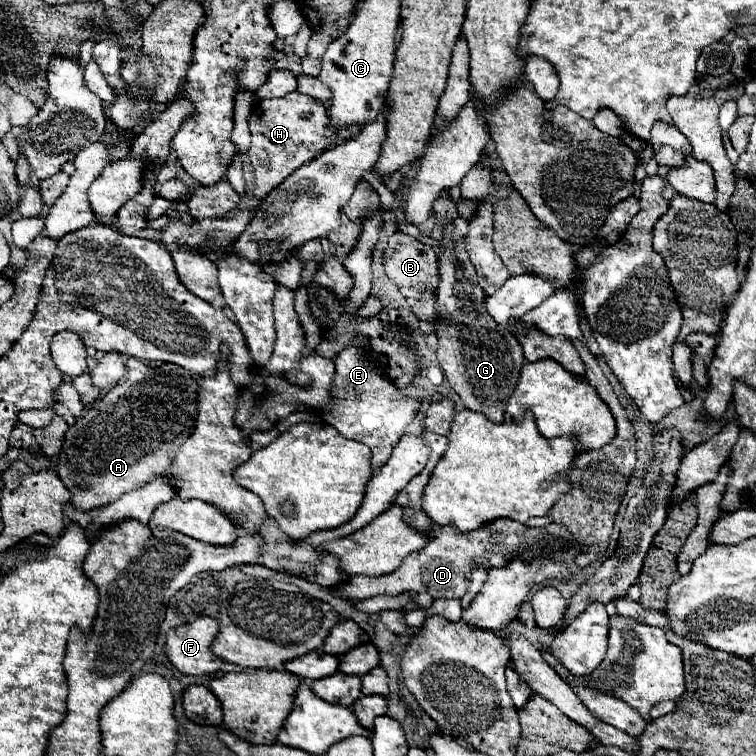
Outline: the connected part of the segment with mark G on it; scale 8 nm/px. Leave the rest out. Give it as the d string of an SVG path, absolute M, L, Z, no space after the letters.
M455 222L443 224L439 248L439 286L437 286L437 316L445 314L445 324L437 324L437 358L451 388L461 396L465 408L483 412L493 422L505 420L505 404L517 386L525 356L521 344L511 334L509 326L497 324L485 312L485 290L477 284L477 274L467 254L467 238L453 242Z

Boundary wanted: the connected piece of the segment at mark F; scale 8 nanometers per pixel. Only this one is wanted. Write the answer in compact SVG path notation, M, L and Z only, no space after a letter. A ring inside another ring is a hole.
M209 616L169 630L165 652L171 664L183 674L191 676L203 676L221 670L225 662L211 652L211 644L217 638L217 632L219 624Z

